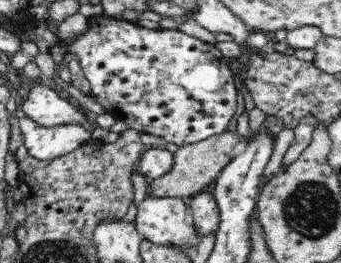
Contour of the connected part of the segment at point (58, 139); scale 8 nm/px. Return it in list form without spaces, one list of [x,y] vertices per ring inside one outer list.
[[[26,115],[19,119],[19,124],[27,152],[41,161],[54,160],[56,157],[71,153],[91,139],[89,130],[71,122],[45,127]]]

